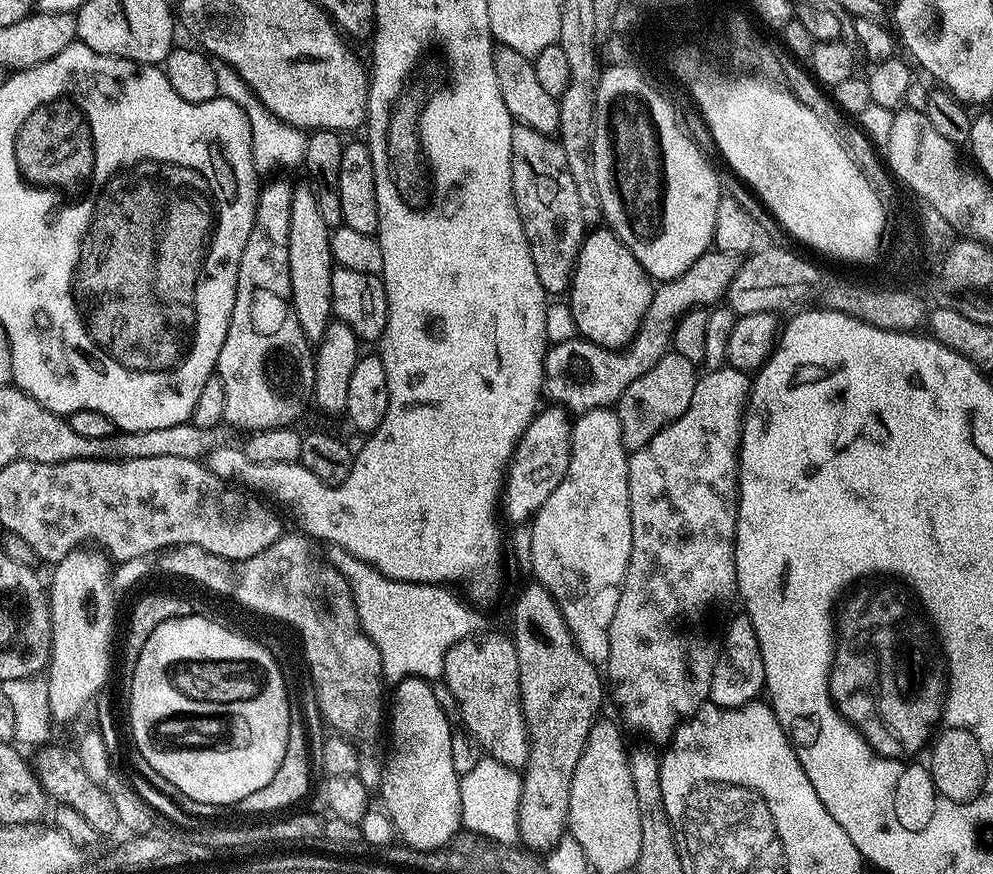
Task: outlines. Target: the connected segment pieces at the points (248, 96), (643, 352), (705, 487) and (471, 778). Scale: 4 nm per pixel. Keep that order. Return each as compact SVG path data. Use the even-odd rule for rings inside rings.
M226 63L216 64L214 78L218 78L218 93L225 100L233 100L243 110L250 122L250 134L252 135L252 157L257 173L261 177L276 172L279 168L300 168L304 162L309 133L302 128L296 128L285 120L280 120L270 109L260 101L260 97L253 92L239 73Z
M709 250L703 252L698 258L698 262L694 262L694 266L690 266L690 270L686 270L678 278L657 283L652 293L650 306L642 318L635 339L632 340L627 350L603 348L583 338L553 343L549 347L548 353L544 355L544 392L547 395L552 395L553 401L564 405L572 414L615 405L620 395L626 390L626 386L630 386L630 382L634 382L634 378L642 378L642 374L646 374L646 370L650 370L650 366L657 364L658 358L662 358L670 351L672 335L680 317L685 316L694 308L707 309L709 306L719 305L727 297L730 282L740 265L741 261L731 252Z
M725 366L722 368L713 368L711 370L705 371L697 379L696 385L694 386L694 398L690 398L690 406L686 406L686 414L682 414L682 418L678 418L670 426L666 426L658 434L654 434L654 438L650 438L650 442L646 442L646 446L642 446L637 450L637 452L631 453L628 458L628 501L630 502L630 534L632 535L632 541L630 542L630 562L628 563L628 569L624 575L624 586L620 589L620 597L618 598L618 610L614 610L614 618L610 622L610 654L608 655L608 663L606 665L606 671L608 671L608 676L606 672L606 680L610 685L612 683L612 696L616 700L616 704L620 707L620 716L619 719L623 721L625 725L629 724L636 732L641 732L648 740L653 740L654 743L660 744L659 746L664 746L671 741L672 737L676 734L676 729L684 723L685 720L696 715L696 711L699 708L703 708L706 701L708 700L708 695L710 694L710 682L712 681L712 675L714 674L714 666L718 659L717 653L702 647L699 645L692 645L691 637L683 630L682 624L684 622L691 622L694 618L698 618L698 615L704 609L709 609L711 607L717 607L722 605L723 600L728 600L731 596L734 596L736 592L736 505L738 503L738 481L740 478L740 435L744 430L744 418L746 415L746 409L748 407L748 402L752 394L753 381L750 379L749 373L742 368L733 368L731 366Z
M481 758L460 778L460 818L463 827L500 844L517 843L521 773L501 760Z

